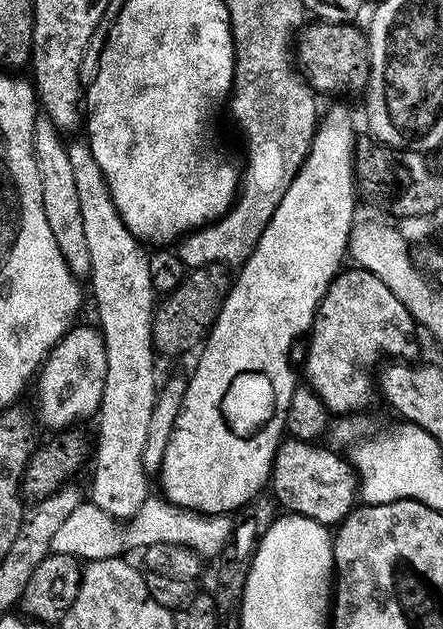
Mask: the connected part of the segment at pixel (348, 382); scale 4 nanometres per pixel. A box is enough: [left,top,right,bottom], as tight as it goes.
[305,267,420,414]

